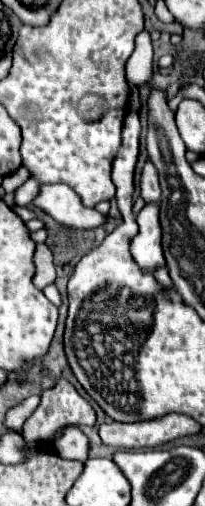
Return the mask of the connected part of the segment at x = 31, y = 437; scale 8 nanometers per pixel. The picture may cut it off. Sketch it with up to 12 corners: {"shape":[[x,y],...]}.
{"shape":[[67,382],[41,394],[23,438],[51,444],[59,430],[95,426],[95,412]]}

